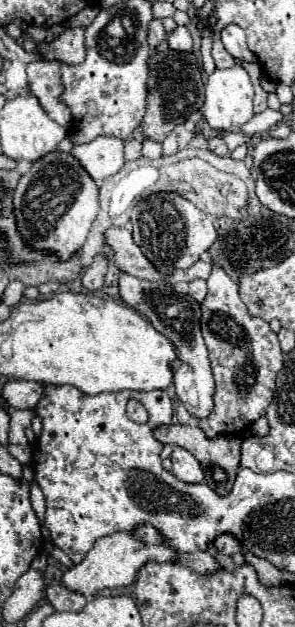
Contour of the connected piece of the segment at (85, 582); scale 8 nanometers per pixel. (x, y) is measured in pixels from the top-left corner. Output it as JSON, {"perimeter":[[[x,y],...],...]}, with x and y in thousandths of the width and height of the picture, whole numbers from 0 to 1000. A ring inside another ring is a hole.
{"perimeter":[[[475,836],[447,848],[386,848],[373,855],[325,861],[292,890],[251,906],[224,909],[210,925],[237,941],[258,941],[285,951],[319,951],[346,938],[393,941],[447,931],[461,912],[508,893],[549,898],[590,896],[600,890],[603,884],[569,872],[569,861],[556,861],[556,855],[542,855],[542,848],[515,842],[515,836]]]}

